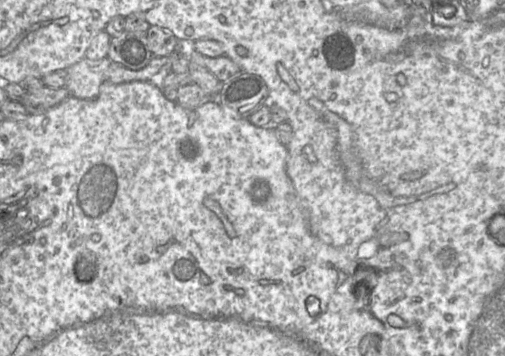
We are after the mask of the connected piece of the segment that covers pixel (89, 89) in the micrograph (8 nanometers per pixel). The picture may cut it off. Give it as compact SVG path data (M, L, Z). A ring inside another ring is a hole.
M171 56L153 57L141 70L131 70L108 57L99 61L85 58L66 70L66 89L78 99L93 99L103 84L123 84L133 81L150 81L160 69L172 62Z

